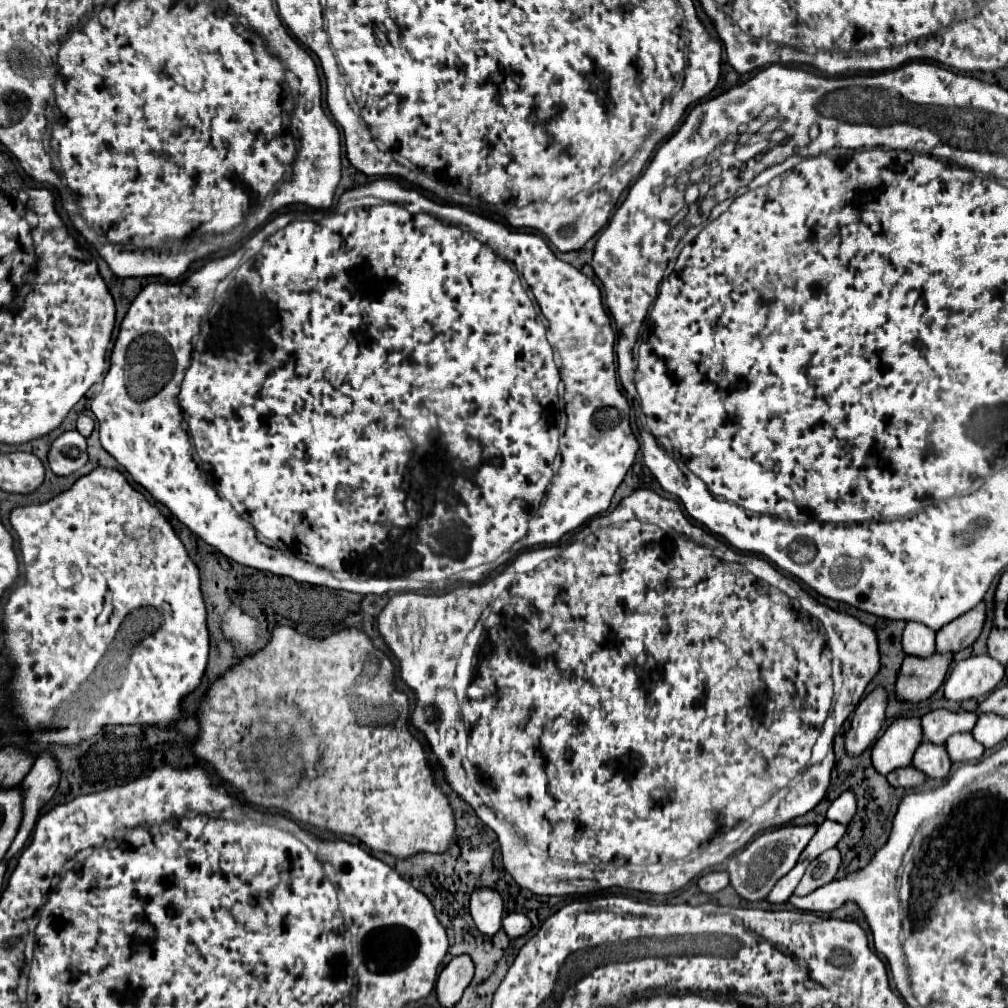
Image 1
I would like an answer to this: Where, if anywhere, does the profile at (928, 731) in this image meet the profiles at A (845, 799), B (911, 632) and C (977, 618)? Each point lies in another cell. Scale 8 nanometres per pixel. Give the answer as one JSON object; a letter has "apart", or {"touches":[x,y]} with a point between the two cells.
{"A":"apart","B":"apart","C":"apart"}

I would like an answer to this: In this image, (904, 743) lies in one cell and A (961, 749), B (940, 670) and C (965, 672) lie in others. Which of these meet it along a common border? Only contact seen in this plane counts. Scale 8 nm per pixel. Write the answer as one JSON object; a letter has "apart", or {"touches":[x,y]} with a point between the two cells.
{"A":"apart","B":"apart","C":"apart"}

